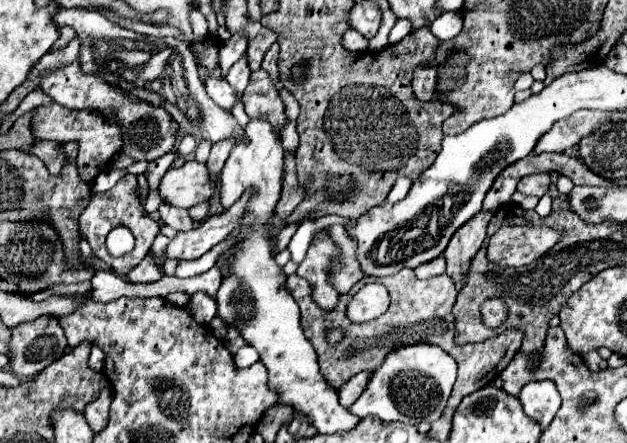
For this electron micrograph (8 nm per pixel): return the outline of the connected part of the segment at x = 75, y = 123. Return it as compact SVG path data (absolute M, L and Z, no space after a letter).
M56 103L52 107L40 107L32 119L34 123L34 135L36 139L50 139L50 141L76 141L78 147L78 173L84 181L96 179L96 175L110 163L112 155L120 151L122 139L120 129L116 125L106 125L106 121L100 117L98 111L72 111L66 107L58 107Z

